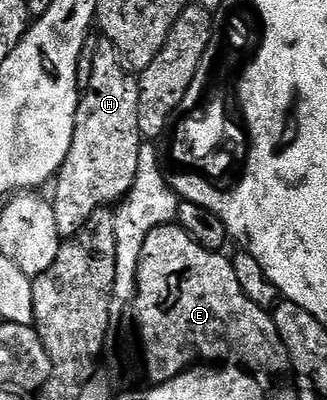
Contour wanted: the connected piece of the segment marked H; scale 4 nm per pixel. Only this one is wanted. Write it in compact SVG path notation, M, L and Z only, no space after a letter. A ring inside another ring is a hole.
M106 39L96 44L94 70L90 74L88 87L83 89L80 105L74 122L74 138L70 142L70 154L54 177L56 193L50 196L50 203L61 229L79 230L89 223L88 220L99 208L107 204L115 205L127 196L134 186L138 174L138 154L142 147L142 137L138 130L137 81L120 65L114 46Z

